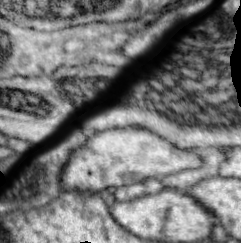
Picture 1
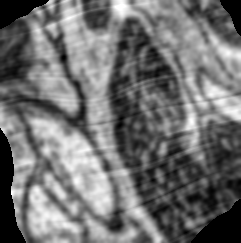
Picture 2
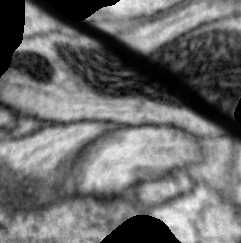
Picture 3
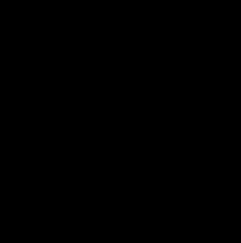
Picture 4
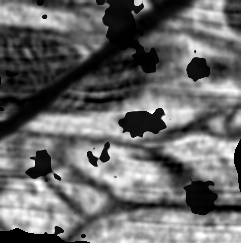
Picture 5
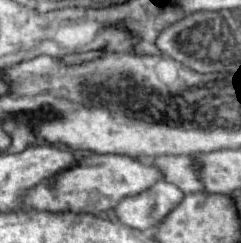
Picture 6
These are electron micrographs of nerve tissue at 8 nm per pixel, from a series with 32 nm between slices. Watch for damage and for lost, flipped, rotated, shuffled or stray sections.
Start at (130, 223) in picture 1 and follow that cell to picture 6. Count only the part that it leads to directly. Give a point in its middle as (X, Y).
(203, 225)

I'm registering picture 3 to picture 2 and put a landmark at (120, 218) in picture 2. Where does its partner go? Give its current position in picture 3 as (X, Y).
(209, 145)

